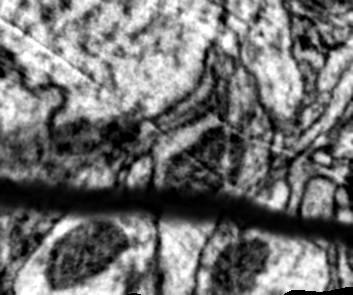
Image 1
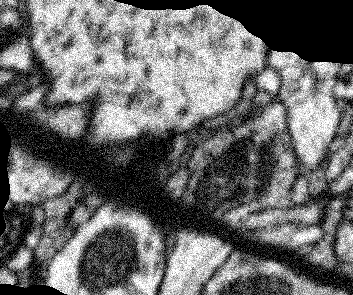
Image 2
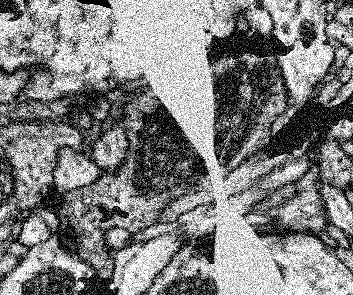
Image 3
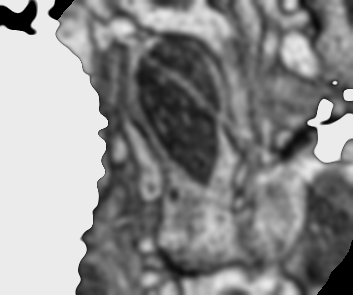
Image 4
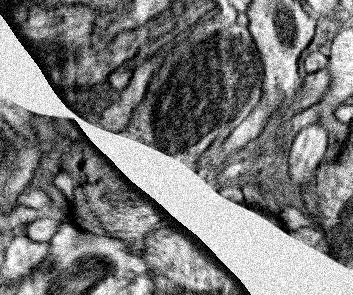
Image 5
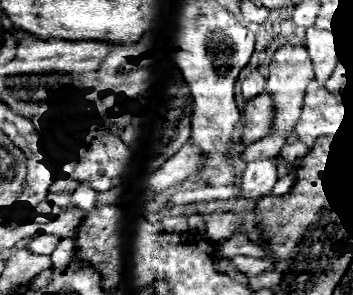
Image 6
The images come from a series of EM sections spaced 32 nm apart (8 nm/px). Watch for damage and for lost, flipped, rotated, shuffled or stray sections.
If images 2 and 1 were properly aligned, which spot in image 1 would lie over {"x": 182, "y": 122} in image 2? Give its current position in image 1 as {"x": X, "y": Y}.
{"x": 148, "y": 106}

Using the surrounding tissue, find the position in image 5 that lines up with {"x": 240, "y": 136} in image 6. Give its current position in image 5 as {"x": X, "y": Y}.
{"x": 300, "y": 100}

